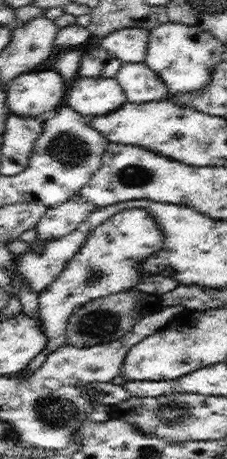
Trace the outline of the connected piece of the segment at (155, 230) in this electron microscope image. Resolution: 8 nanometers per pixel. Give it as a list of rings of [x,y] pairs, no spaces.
[[[145,208],[126,209],[97,228],[60,279],[39,294],[41,319],[50,338],[49,349],[53,352],[69,345],[69,321],[85,304],[104,296],[136,292],[136,286],[150,274],[142,269],[144,262],[163,251],[166,240],[157,217]]]

